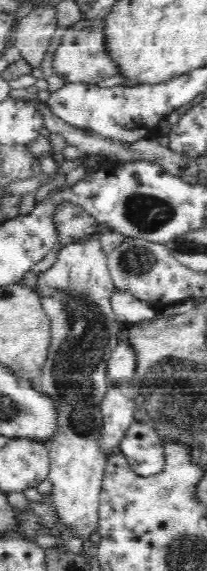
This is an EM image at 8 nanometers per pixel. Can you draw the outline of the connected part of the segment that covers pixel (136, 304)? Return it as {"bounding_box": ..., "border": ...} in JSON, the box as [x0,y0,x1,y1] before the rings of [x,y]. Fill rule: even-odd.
{"bounding_box":[111,290,160,327],"border":[[[116,290],[111,299],[117,319],[126,327],[137,323],[153,321],[160,316],[160,311],[153,309],[130,293]]]}

